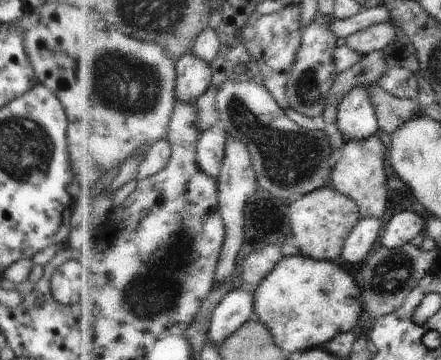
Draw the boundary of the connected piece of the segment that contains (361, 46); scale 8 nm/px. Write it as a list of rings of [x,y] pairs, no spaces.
[[[384,21],[368,27],[348,38],[348,45],[362,55],[372,55],[378,51],[386,50],[396,39],[398,27],[395,23]]]

